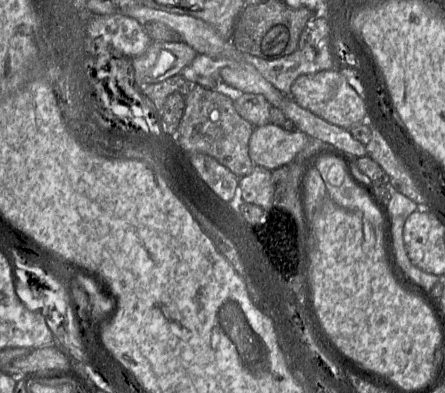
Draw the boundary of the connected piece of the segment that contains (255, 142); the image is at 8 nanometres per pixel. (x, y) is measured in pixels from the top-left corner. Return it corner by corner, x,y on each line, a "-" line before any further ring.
268,123
254,127
249,140
249,156
254,166
272,171
291,163
307,141
308,136
300,130
287,132
281,126

